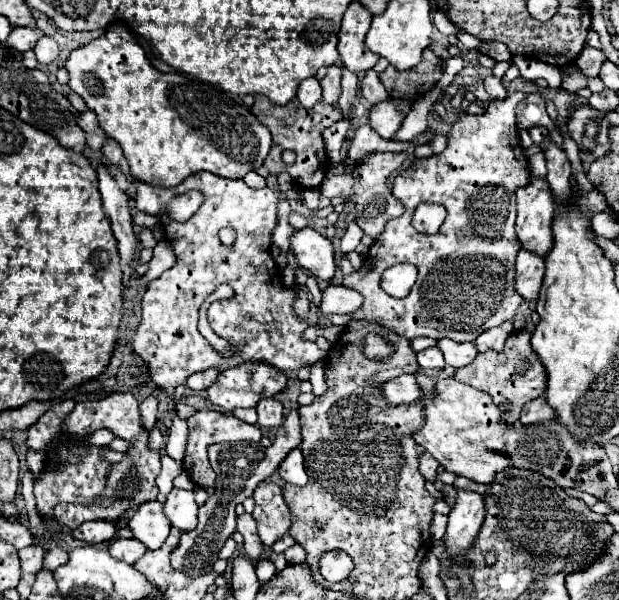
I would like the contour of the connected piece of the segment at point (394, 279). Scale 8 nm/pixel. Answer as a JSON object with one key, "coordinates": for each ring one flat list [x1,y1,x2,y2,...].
{"coordinates":[[408,262,392,266,382,276,382,288,386,292,390,292,390,296,394,296,394,298,398,298,398,296,402,298,414,286,416,274,418,274,418,268,412,266,412,264,408,264]]}

